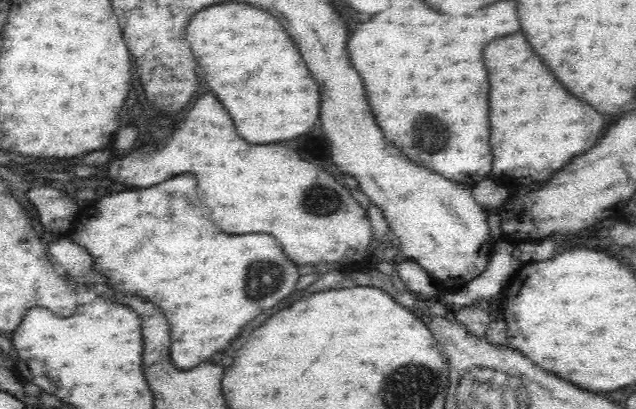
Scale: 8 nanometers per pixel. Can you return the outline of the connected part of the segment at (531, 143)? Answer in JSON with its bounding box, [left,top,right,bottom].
[485,30,605,186]

